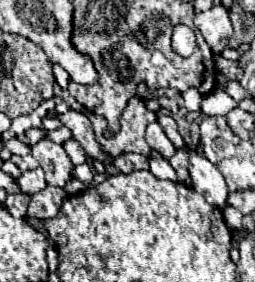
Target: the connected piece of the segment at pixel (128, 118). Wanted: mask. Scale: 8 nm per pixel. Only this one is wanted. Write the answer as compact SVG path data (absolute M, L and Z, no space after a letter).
M132 96L128 100L128 104L126 104L126 108L122 110L122 116L120 116L122 128L112 138L104 136L104 130L106 130L104 116L96 114L90 108L82 108L82 112L90 118L96 142L100 144L102 152L108 156L110 162L114 158L118 158L120 154L126 154L126 152L138 152L138 154L150 158L150 146L146 144L144 130L150 122L156 120L156 114L146 108L142 96Z

